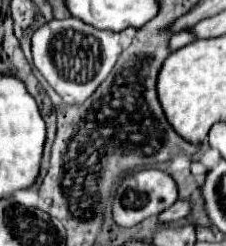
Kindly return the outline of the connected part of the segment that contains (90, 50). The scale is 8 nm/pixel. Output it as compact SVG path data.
M67 17L61 21L53 19L45 25L41 25L33 33L33 63L35 63L37 71L45 77L45 81L59 93L59 97L67 105L81 105L85 99L89 99L91 93L95 93L95 89L103 83L103 79L107 79L107 75L115 67L119 55L121 55L119 33L107 33L107 31L95 29L95 27L79 21L77 17Z

